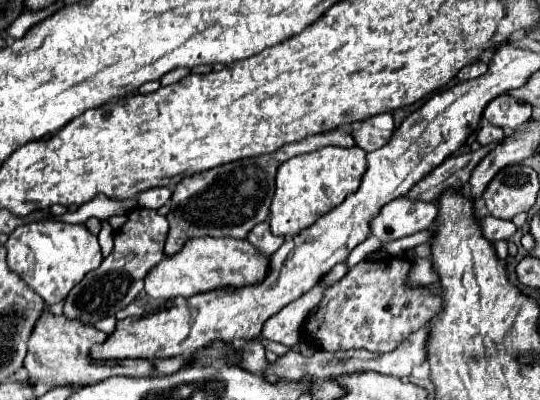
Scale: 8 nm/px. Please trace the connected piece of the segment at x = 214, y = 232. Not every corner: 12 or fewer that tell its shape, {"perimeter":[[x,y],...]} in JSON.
{"perimeter":[[335,129],[271,155],[183,177],[165,255],[193,237],[235,237],[269,217],[289,157],[351,147]]}

